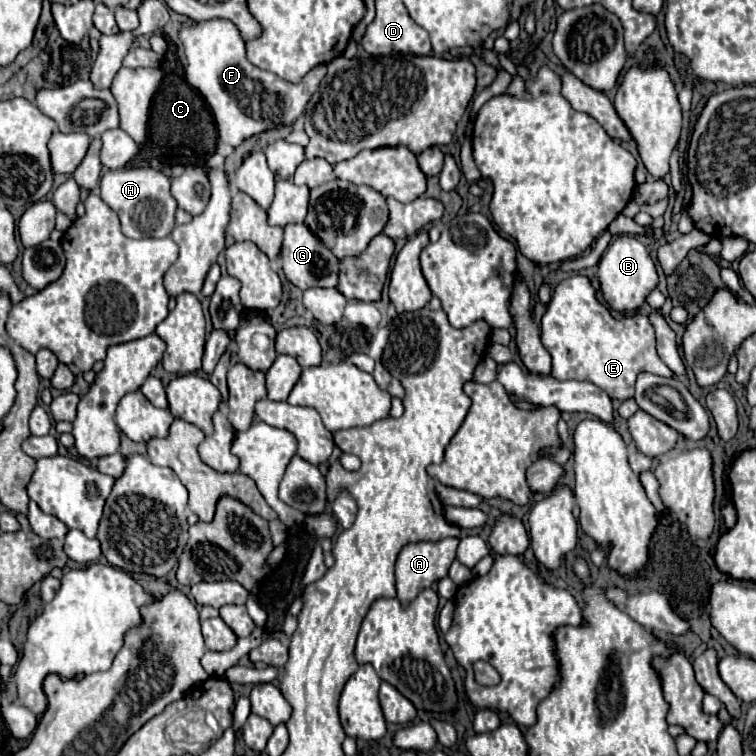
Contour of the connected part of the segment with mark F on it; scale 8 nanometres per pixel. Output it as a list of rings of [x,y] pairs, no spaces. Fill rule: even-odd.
[[[216,18],[202,24],[192,22],[190,26],[184,26],[180,30],[180,38],[188,56],[186,80],[196,90],[200,90],[200,94],[212,108],[220,140],[234,148],[240,146],[246,138],[256,136],[264,130],[294,124],[302,116],[304,106],[318,88],[320,80],[326,76],[326,64],[318,64],[300,82],[294,84],[282,80],[274,72],[250,64],[250,60],[246,58],[246,42],[238,34],[236,26],[228,20]]]

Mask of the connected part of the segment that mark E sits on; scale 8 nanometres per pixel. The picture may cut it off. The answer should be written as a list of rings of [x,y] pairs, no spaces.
[[[572,276],[554,288],[546,314],[542,316],[540,336],[552,356],[552,376],[556,380],[588,380],[604,390],[612,400],[634,396],[638,372],[674,376],[658,358],[654,326],[648,316],[612,316],[612,310],[596,300],[596,292],[586,276]]]

